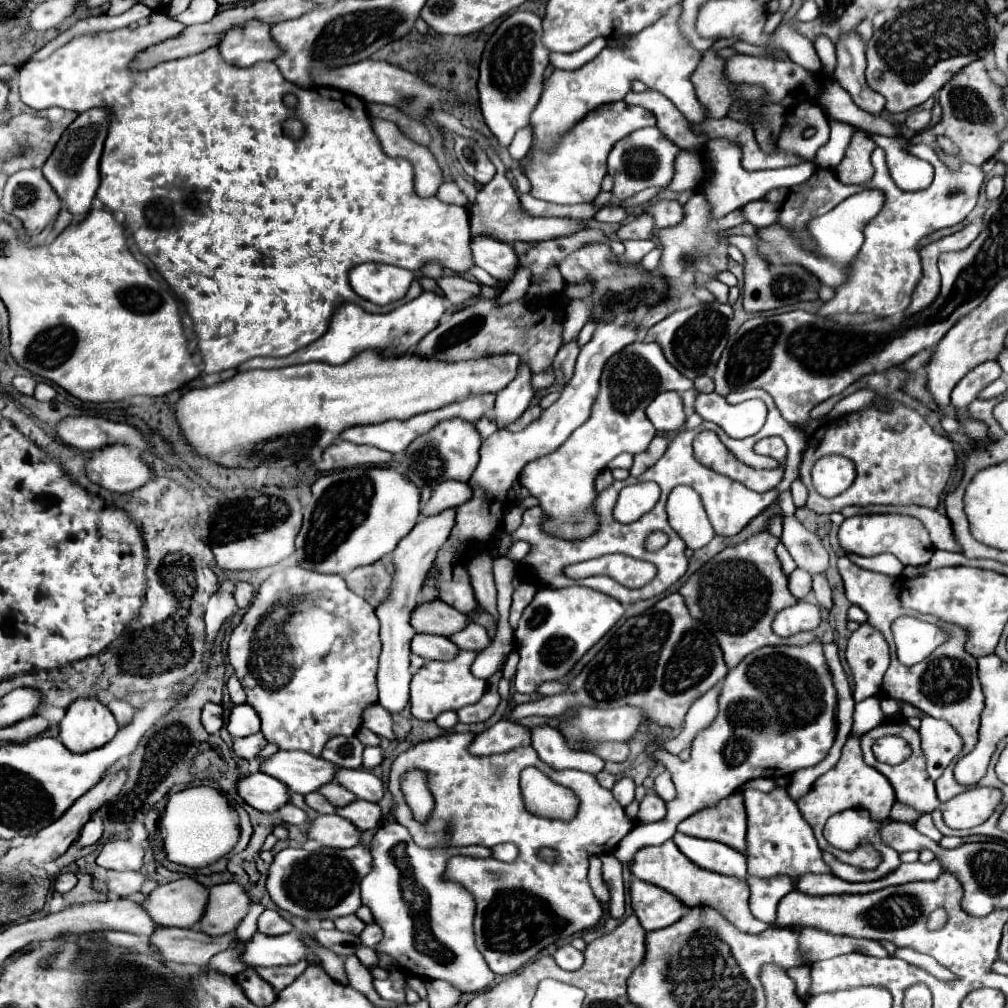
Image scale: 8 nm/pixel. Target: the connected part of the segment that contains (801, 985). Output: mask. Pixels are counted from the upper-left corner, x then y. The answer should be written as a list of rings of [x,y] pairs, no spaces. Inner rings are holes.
[[[805,966],[805,968],[801,968],[801,970],[789,970],[789,976],[795,980],[795,984],[797,984],[797,994],[801,996],[801,998],[807,998],[809,994],[809,966]]]

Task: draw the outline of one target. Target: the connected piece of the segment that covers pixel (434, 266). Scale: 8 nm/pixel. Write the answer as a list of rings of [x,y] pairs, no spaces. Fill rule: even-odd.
[[[427,262],[419,270],[405,270],[389,264],[359,264],[351,270],[353,290],[373,304],[391,304],[405,296],[415,278],[441,278],[445,268],[439,262]]]

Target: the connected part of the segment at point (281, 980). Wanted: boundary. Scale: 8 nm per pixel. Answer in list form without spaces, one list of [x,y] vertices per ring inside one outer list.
[[[299,962],[297,966],[275,966],[275,968],[255,968],[255,972],[273,986],[275,994],[279,994],[283,988],[287,988],[297,976],[301,976],[307,968],[307,962]]]

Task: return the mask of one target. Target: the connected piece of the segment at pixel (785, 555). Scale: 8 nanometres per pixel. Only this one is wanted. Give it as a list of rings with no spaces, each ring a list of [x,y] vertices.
[[[779,544],[777,546],[777,556],[781,558],[781,566],[783,566],[783,570],[785,570],[785,574],[791,574],[793,570],[795,570],[795,562],[793,562],[793,558],[791,558],[791,554],[785,550],[785,546],[783,544]]]

